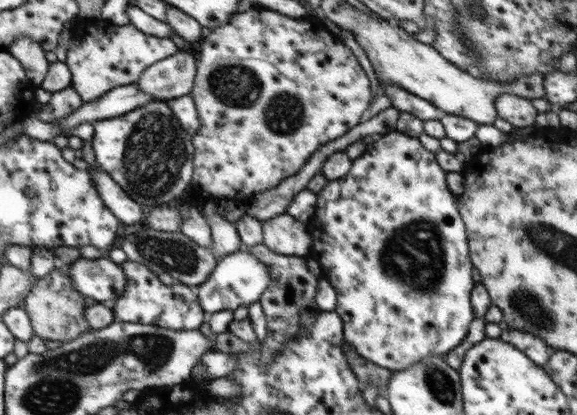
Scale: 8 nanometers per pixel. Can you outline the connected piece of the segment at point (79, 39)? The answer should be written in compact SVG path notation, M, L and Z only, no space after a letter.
M132 24L112 25L100 31L90 26L69 40L65 62L72 74L71 86L76 88L81 102L90 102L117 87L136 84L146 68L178 50L172 39L142 33Z

